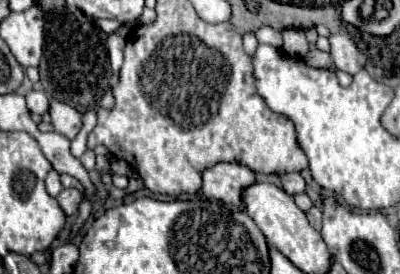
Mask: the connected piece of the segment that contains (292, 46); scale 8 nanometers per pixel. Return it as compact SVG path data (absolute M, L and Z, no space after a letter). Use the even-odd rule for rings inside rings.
M284 29L282 35L284 35L284 51L290 57L302 59L308 53L308 41L302 29Z

